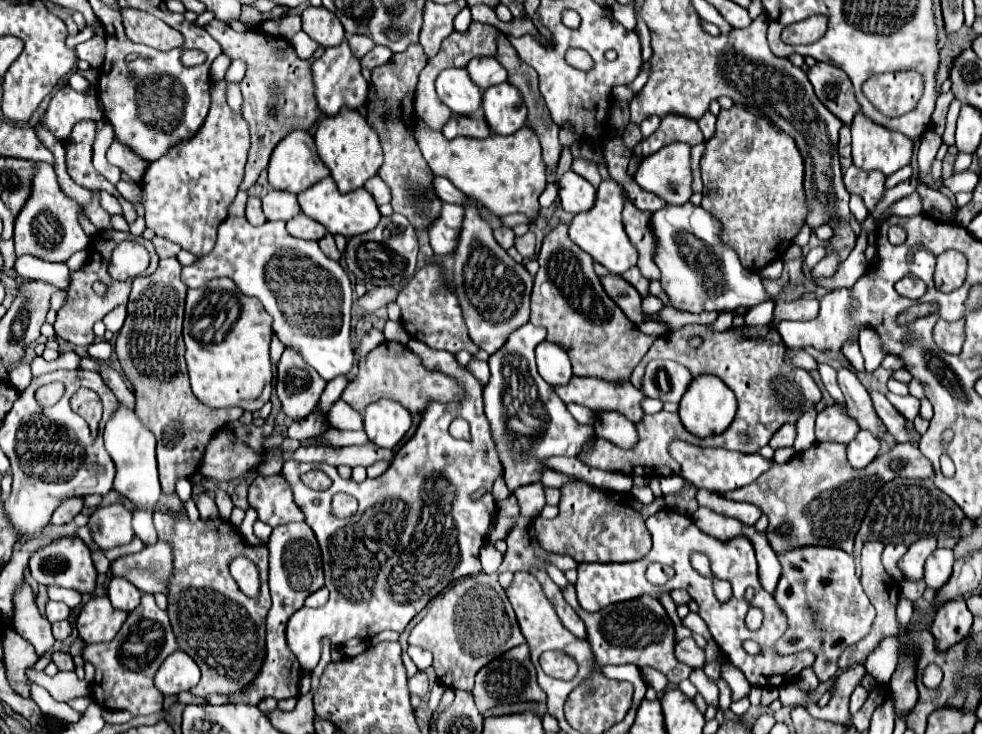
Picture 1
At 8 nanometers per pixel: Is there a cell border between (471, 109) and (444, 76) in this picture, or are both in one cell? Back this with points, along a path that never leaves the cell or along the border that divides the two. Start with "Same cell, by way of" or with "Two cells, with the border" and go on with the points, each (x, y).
Same cell, by way of (459, 91)

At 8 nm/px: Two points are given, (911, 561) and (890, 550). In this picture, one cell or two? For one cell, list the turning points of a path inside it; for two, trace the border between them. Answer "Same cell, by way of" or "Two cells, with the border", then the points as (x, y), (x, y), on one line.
Two cells, with the border (904, 580), (904, 577), (900, 572), (898, 562), (899, 559), (901, 559), (901, 557), (907, 552), (908, 548)

